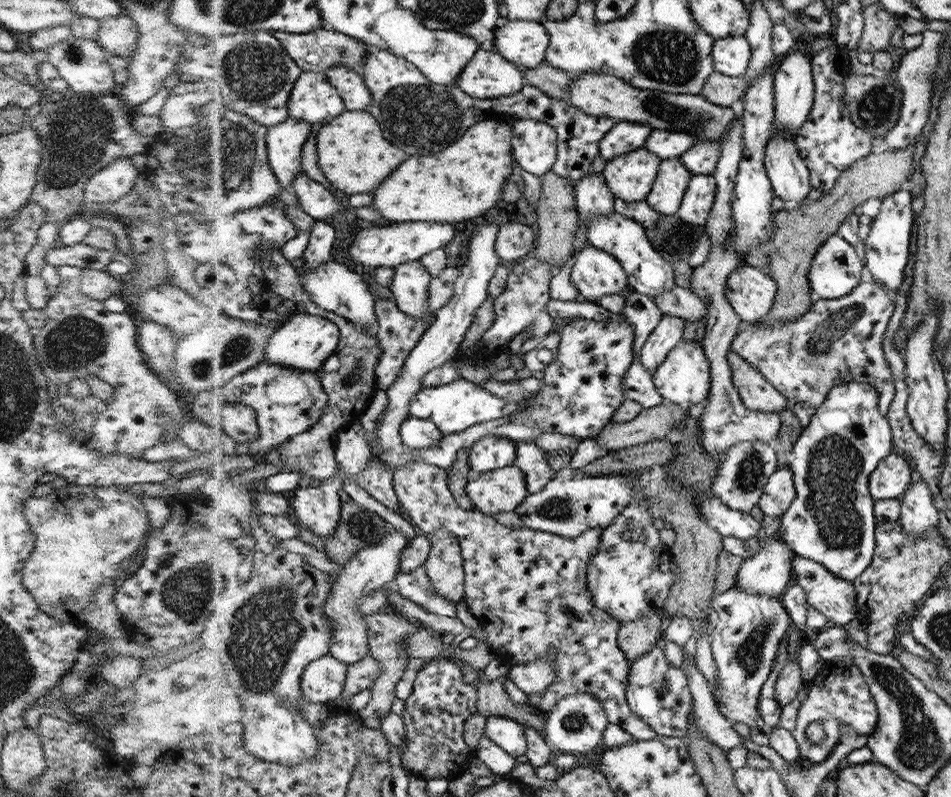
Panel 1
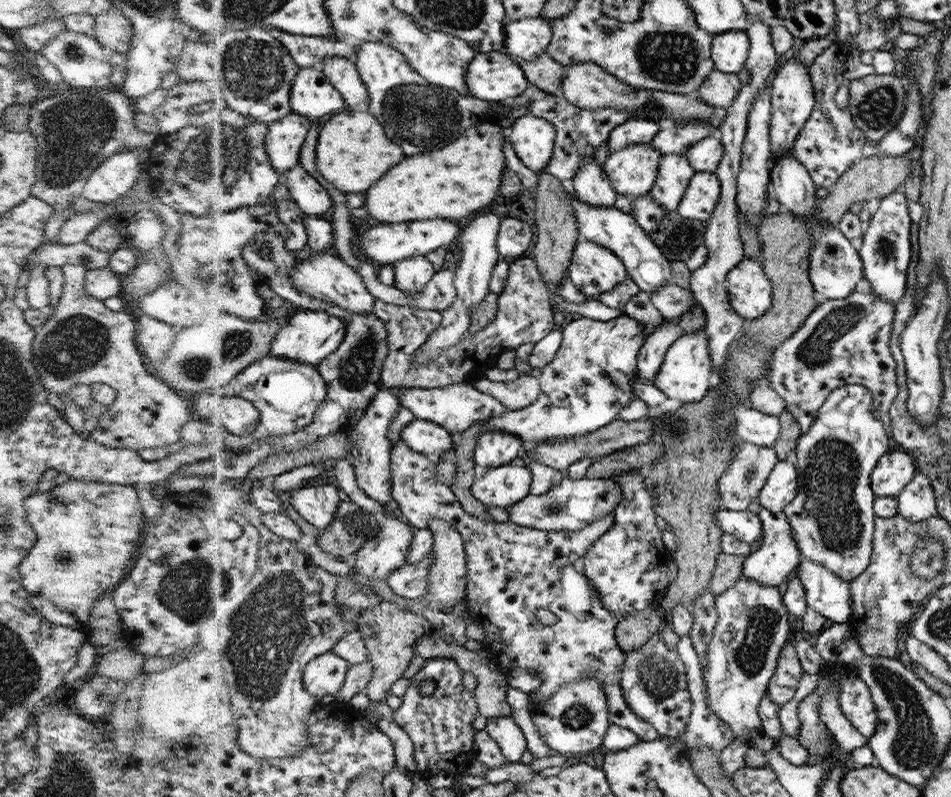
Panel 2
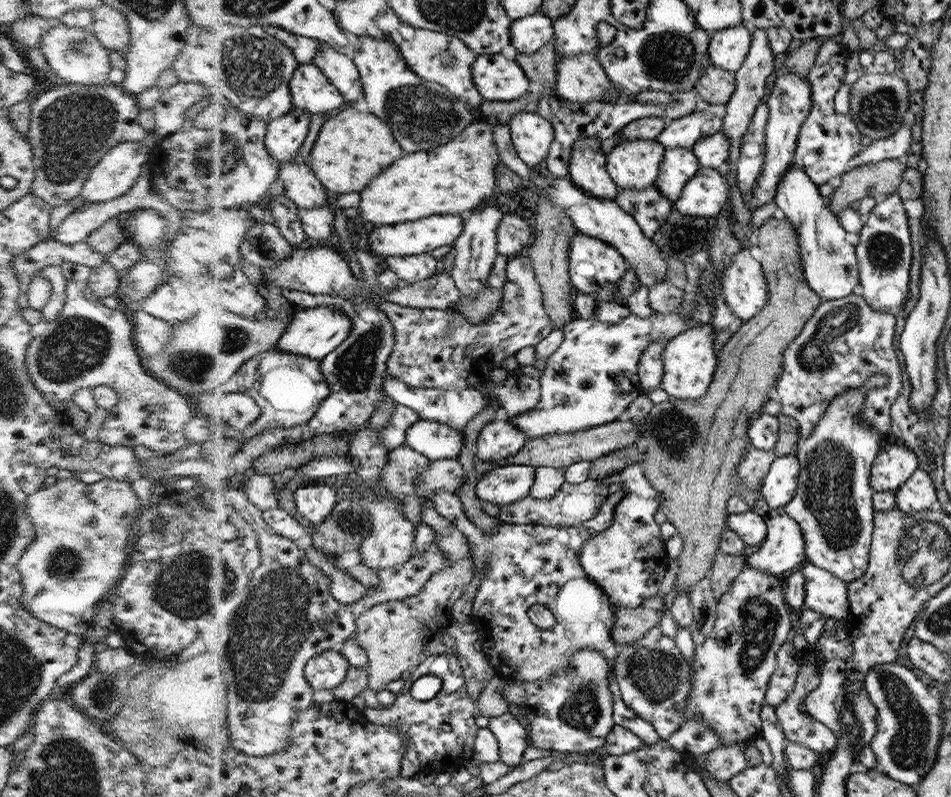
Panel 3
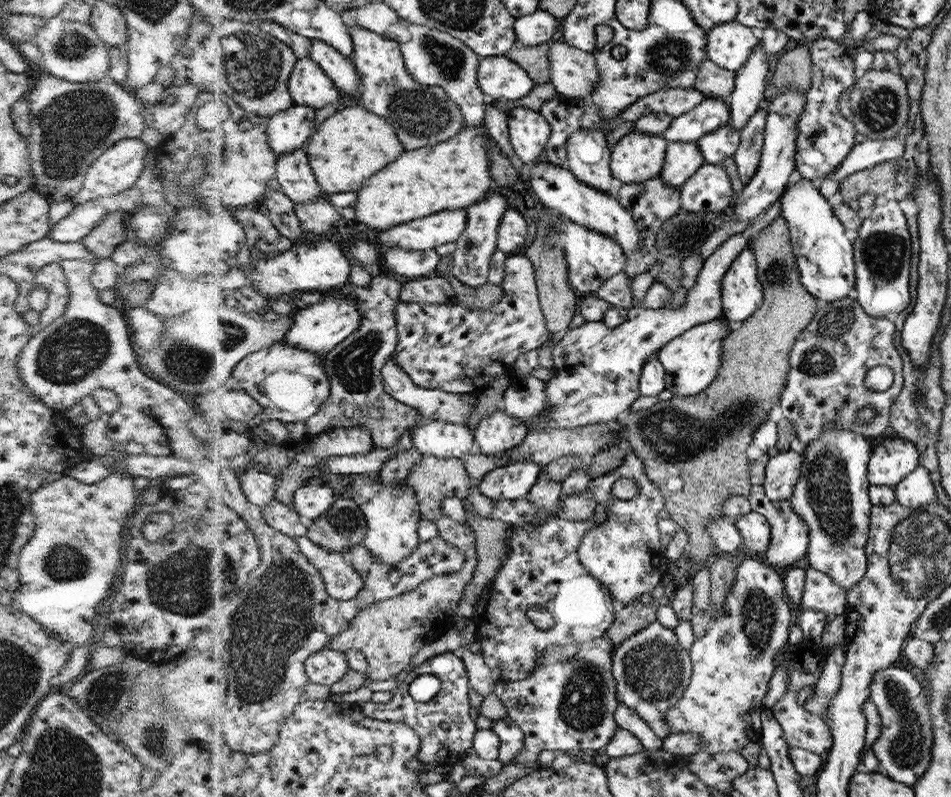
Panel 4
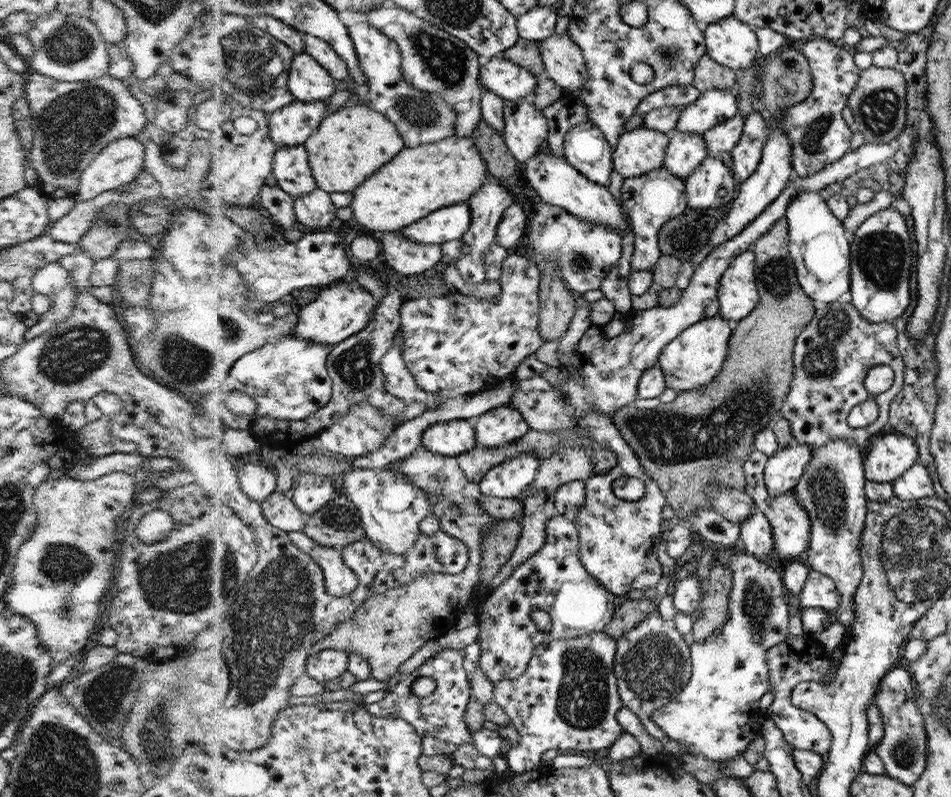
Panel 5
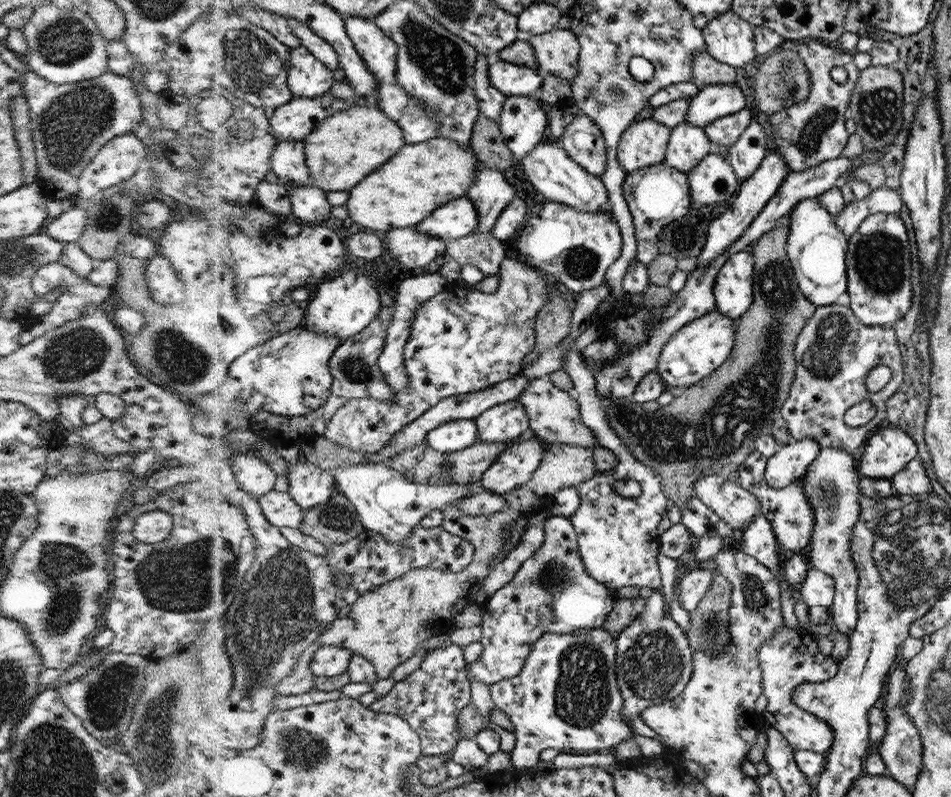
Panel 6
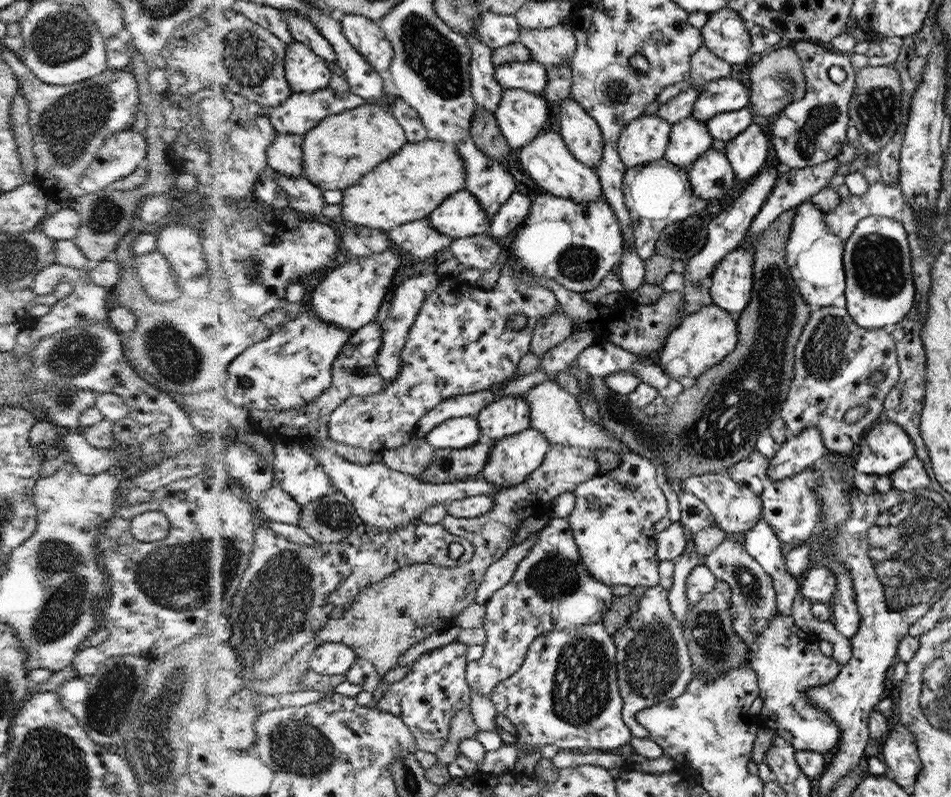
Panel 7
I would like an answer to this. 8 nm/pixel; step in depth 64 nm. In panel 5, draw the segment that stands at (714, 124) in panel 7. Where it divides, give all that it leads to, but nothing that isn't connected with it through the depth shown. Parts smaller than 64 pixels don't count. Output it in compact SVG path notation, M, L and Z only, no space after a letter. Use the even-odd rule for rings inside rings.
M735 114L703 134L709 158L719 159L722 152L735 148L742 138L745 118L743 114Z

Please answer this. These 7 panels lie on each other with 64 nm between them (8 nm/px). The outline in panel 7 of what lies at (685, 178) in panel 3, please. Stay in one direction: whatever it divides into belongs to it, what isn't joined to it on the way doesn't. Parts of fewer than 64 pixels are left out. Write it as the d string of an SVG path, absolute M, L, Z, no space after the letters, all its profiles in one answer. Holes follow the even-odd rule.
M687 116L672 125L671 143L666 150L666 160L687 170L705 152L711 150L714 137L706 122Z

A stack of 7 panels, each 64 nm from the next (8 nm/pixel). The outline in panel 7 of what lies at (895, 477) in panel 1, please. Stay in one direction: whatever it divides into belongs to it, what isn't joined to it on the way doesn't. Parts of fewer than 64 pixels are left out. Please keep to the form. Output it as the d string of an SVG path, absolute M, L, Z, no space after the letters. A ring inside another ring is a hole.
M881 421L866 432L855 469L862 474L893 474L917 456L915 443L900 425Z

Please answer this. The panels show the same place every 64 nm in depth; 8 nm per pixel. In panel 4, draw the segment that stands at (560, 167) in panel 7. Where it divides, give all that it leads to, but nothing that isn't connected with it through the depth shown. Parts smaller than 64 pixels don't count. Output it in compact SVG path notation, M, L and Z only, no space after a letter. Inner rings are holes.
M545 160L540 164L527 167L525 176L530 179L534 192L546 207L557 211L576 224L583 225L584 228L611 236L612 240L615 240L623 248L623 253L627 257L630 254L635 254L641 243L644 243L635 217L619 203L616 197L584 184L569 169L556 167Z

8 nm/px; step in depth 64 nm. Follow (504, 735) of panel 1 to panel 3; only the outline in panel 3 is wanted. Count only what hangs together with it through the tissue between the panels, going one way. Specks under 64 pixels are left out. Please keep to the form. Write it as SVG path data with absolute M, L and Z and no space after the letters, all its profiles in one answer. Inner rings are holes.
M505 715L489 718L487 729L497 738L500 751L500 765L515 766L524 764L524 749L528 748L528 736L523 724Z

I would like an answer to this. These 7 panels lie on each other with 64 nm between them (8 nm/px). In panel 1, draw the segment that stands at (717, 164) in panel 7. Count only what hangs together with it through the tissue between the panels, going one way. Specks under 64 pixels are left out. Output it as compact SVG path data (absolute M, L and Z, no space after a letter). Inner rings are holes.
M698 174L691 178L690 186L683 196L678 216L690 224L704 225L710 218L715 196L718 194L718 182L714 175Z

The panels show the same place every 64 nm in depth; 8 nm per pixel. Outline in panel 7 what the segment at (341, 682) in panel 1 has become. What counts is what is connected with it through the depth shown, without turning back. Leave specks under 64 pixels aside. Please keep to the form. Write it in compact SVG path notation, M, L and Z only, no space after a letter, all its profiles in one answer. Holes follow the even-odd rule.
M327 643L316 650L311 669L321 675L347 675L359 657L359 653L346 644Z

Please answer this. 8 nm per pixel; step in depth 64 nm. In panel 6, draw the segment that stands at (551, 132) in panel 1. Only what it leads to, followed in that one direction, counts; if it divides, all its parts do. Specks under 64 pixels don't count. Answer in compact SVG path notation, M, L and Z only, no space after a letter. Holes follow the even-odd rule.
M508 96L505 99L499 128L516 159L524 159L544 138L548 116L540 103L526 96Z

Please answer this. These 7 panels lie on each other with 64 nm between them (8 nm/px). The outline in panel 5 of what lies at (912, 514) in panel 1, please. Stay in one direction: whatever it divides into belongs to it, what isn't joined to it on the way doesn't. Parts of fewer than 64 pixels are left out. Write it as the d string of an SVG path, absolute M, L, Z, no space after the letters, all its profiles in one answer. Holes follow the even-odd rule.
M918 461L891 485L894 497L901 502L912 503L912 500L934 496L933 480L928 469Z

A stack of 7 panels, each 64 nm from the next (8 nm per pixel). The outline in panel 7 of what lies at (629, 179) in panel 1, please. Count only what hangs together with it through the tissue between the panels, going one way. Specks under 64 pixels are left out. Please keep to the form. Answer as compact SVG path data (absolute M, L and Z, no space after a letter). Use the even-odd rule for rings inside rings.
M642 114L628 123L619 136L618 151L627 169L666 158L670 123L659 116Z

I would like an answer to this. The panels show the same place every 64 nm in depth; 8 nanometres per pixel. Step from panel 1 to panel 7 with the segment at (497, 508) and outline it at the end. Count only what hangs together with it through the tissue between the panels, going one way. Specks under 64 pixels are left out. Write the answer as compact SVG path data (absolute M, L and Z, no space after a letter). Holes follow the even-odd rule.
M528 428L518 435L504 437L494 441L489 459L482 469L481 475L492 484L514 487L527 481L527 476L533 474L543 464L550 445L544 434L536 429Z

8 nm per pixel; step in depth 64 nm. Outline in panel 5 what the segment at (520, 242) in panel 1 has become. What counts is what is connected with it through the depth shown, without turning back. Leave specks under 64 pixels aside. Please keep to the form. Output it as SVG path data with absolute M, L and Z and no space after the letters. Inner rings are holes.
M514 201L505 211L502 220L498 223L496 240L506 249L514 248L522 242L526 232L526 214L522 205Z

